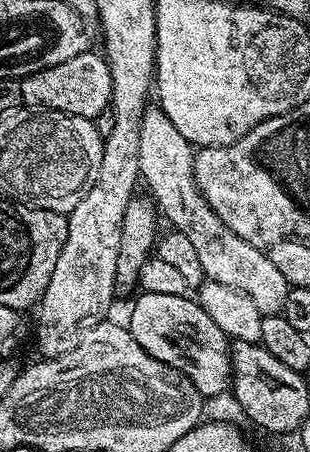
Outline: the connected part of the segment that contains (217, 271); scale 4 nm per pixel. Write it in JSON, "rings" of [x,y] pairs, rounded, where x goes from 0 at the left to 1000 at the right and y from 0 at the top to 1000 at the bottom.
{"rings":[[[477,237],[452,272],[452,369],[455,398],[474,409],[481,434],[510,456],[519,478],[552,489],[558,504],[577,515],[606,520],[632,566],[668,615],[697,626],[735,626],[735,635],[761,635],[787,644],[813,670],[845,695],[910,692],[923,681],[923,655],[935,650],[939,628],[903,608],[903,591],[865,573],[813,538],[774,529],[761,511],[748,511],[684,458],[668,454],[658,431],[639,420],[626,394],[629,323],[616,321],[568,281],[555,281],[555,263],[529,254],[519,237]]]}

